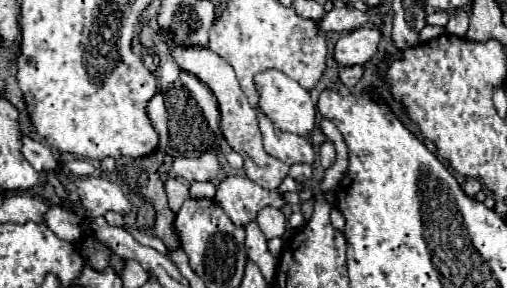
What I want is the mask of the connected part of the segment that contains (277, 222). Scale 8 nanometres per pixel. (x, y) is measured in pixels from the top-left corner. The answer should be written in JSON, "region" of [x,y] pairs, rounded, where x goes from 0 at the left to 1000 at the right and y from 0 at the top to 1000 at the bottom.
{"region":[[[519,719],[511,733],[511,747],[505,753],[515,802],[527,830],[538,830],[538,823],[558,823],[564,802],[566,760],[562,747],[542,726],[542,719]]]}

